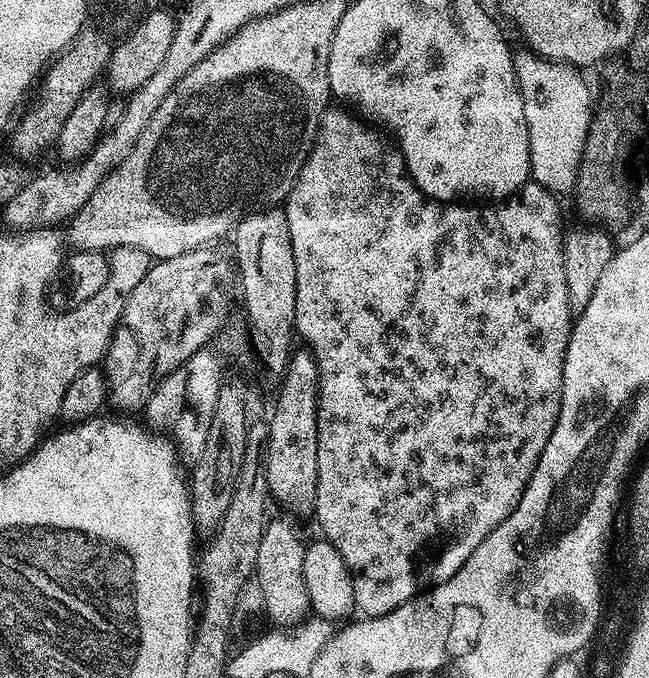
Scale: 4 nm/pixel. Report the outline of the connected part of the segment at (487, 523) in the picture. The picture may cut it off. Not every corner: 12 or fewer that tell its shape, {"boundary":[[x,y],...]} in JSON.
{"boundary":[[329,106],[282,209],[319,535],[385,616],[518,506],[557,193]]}

